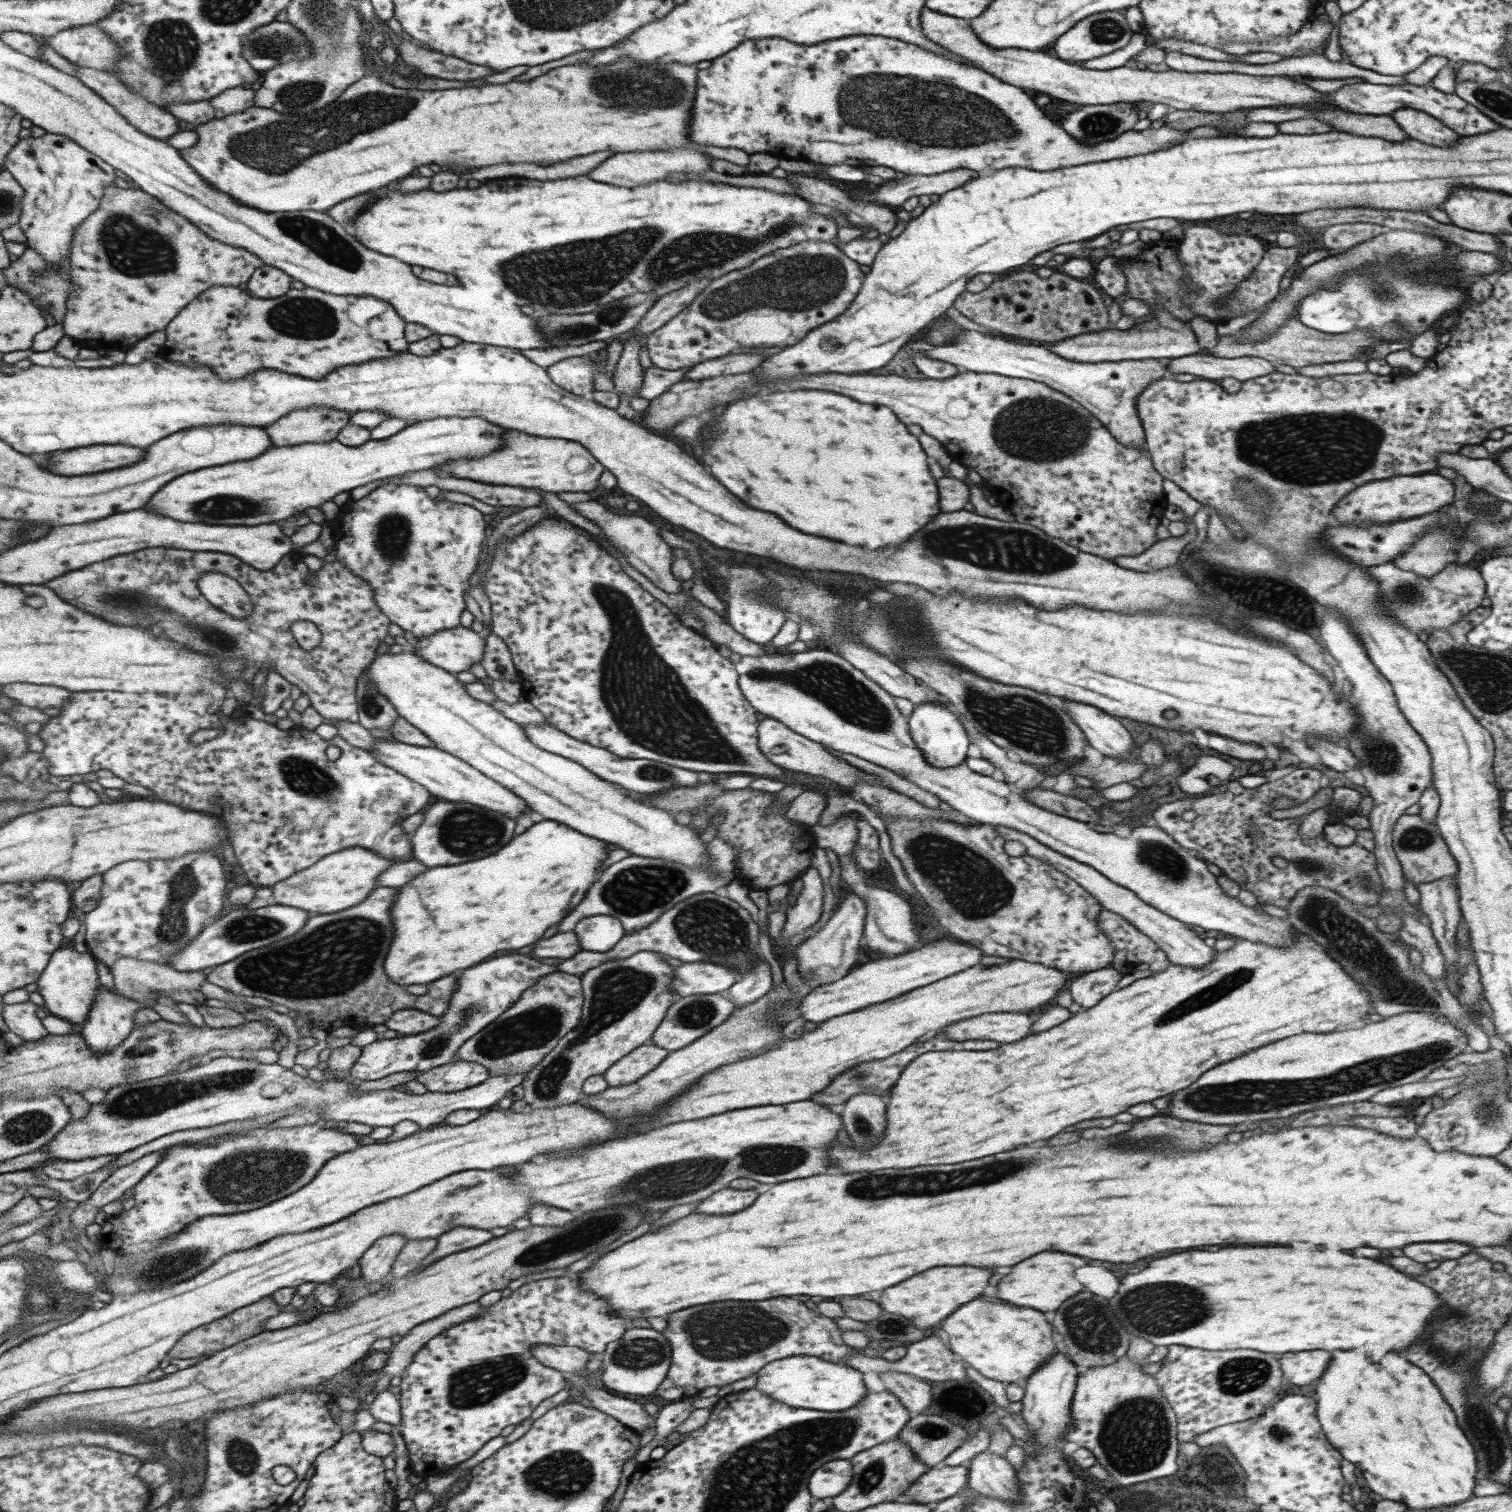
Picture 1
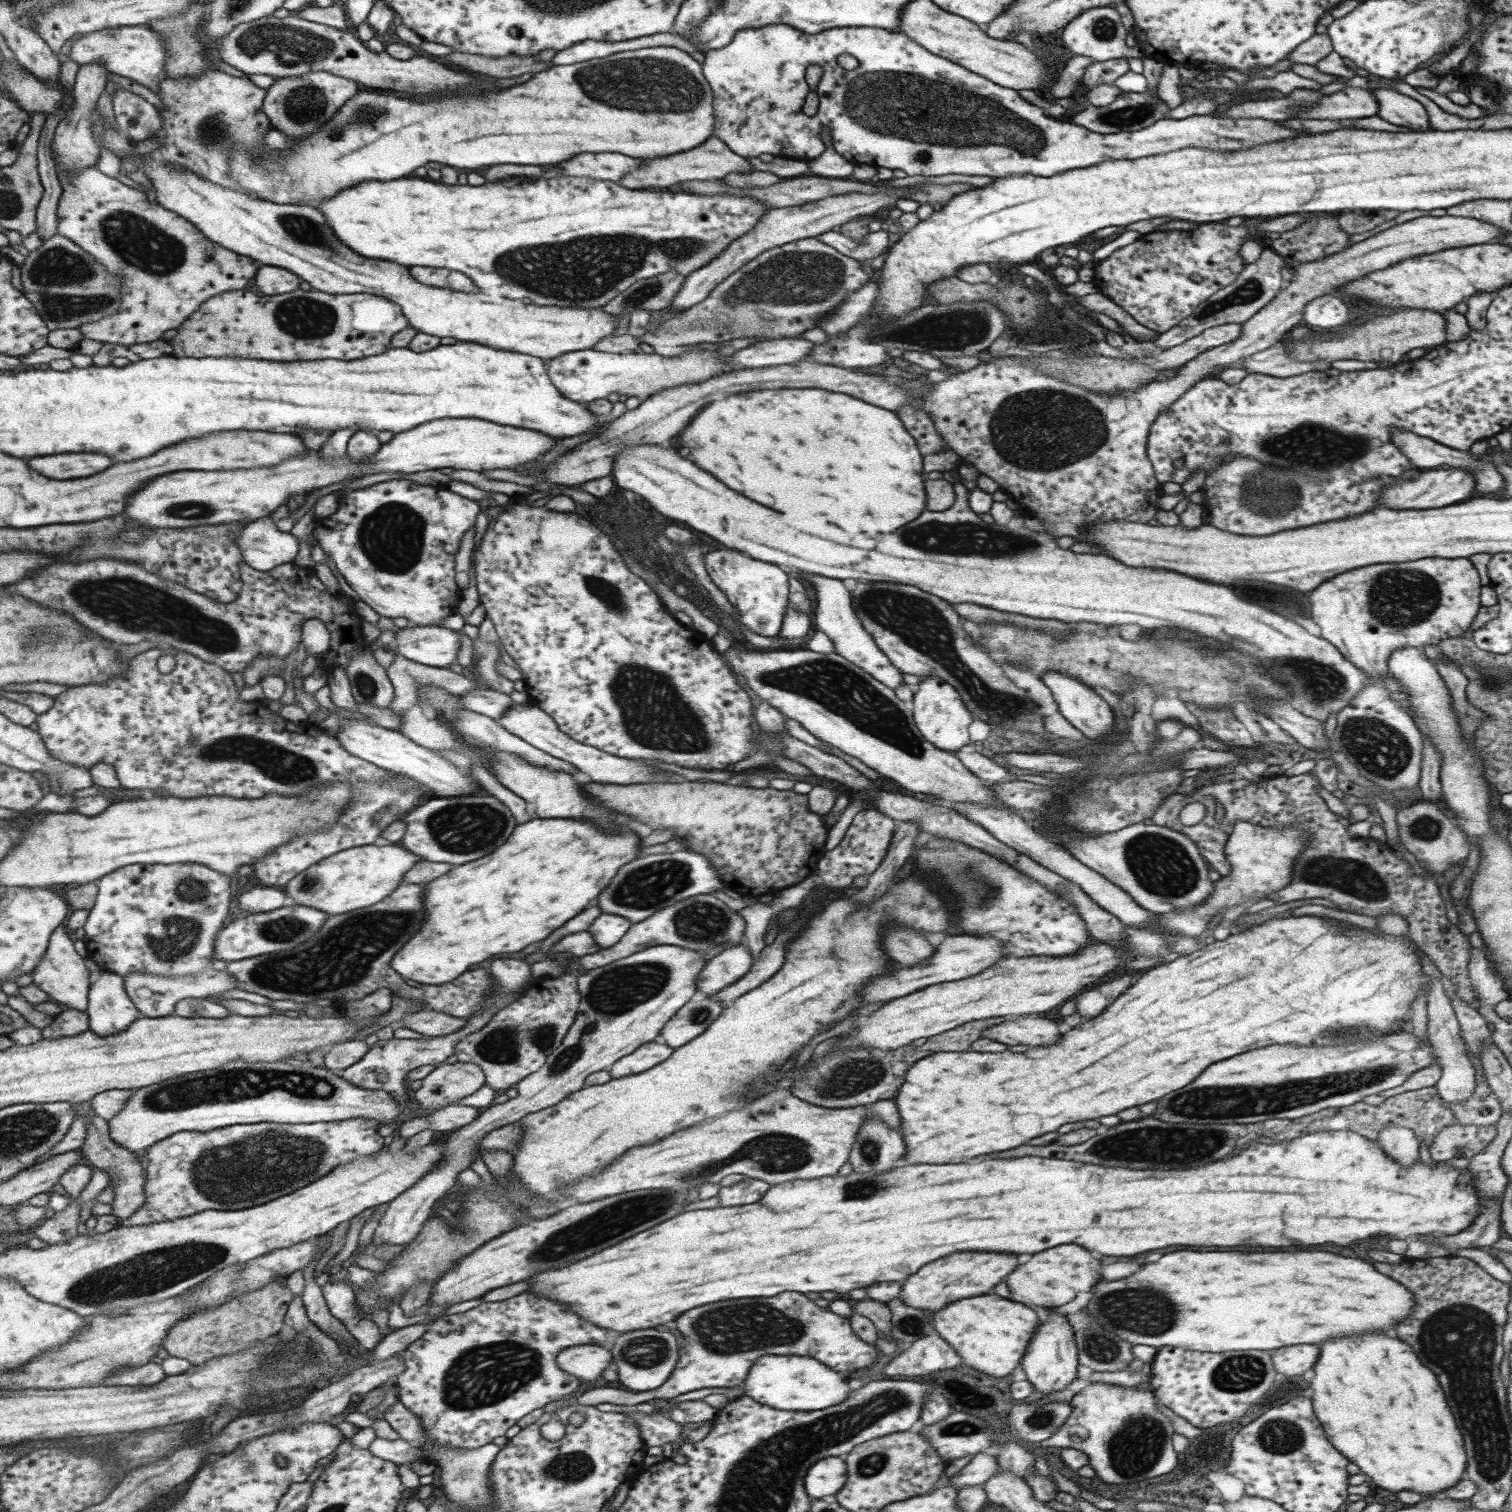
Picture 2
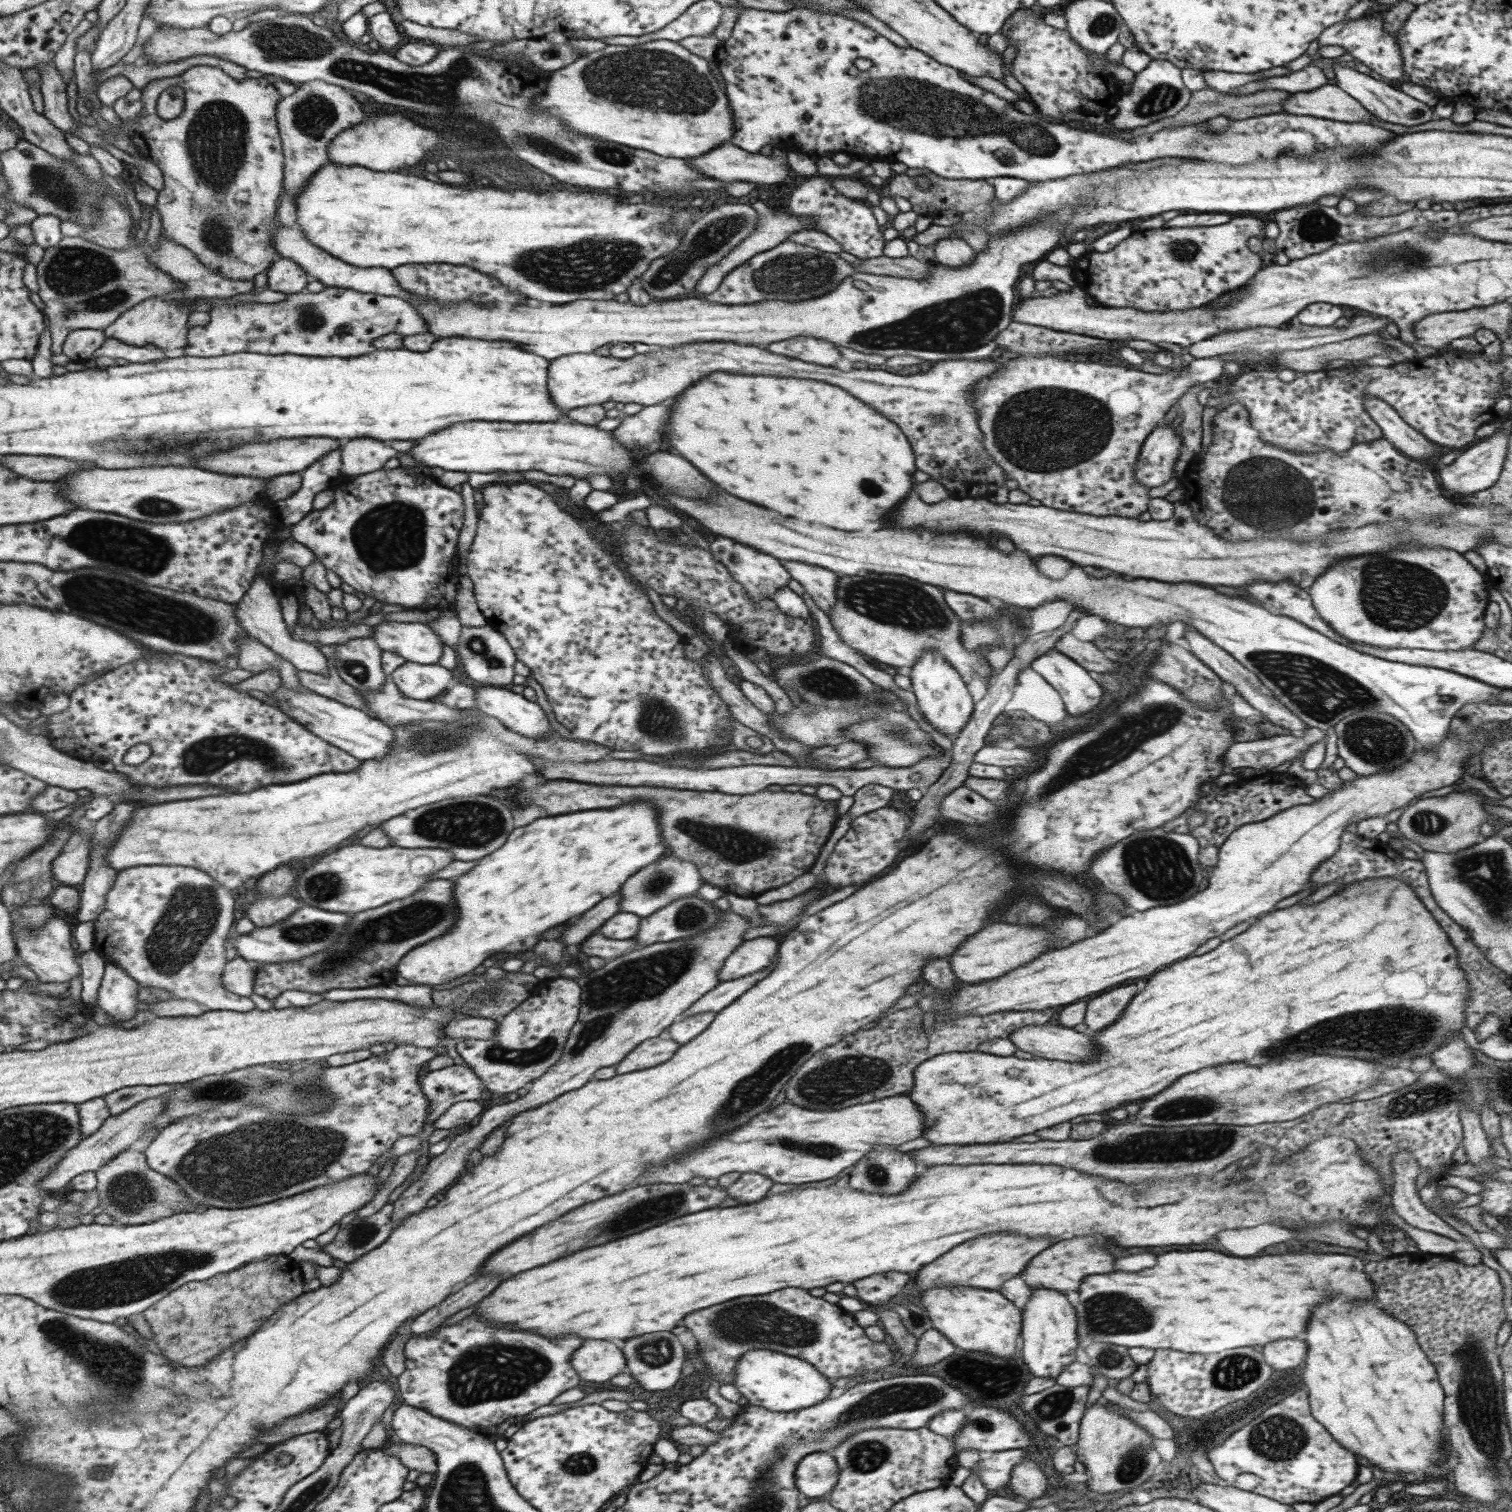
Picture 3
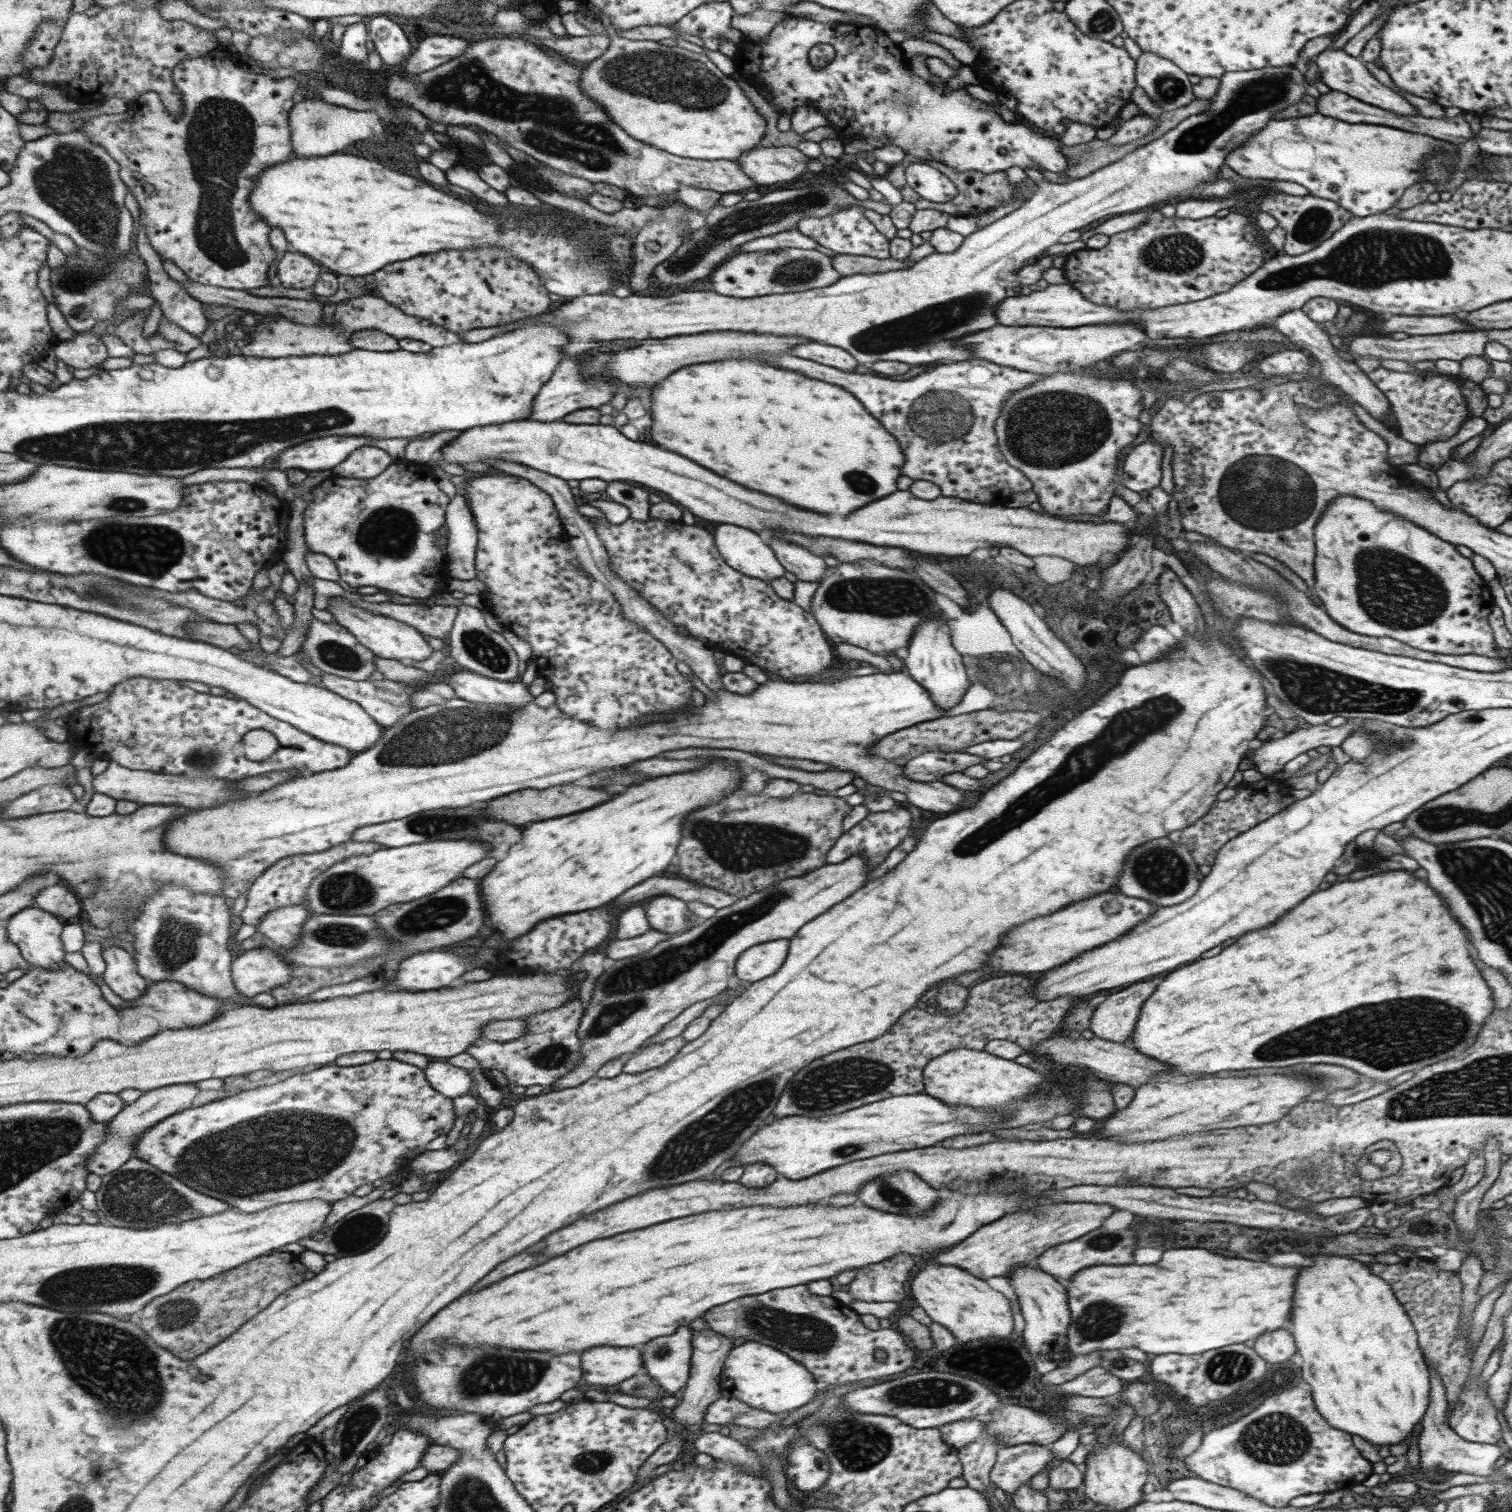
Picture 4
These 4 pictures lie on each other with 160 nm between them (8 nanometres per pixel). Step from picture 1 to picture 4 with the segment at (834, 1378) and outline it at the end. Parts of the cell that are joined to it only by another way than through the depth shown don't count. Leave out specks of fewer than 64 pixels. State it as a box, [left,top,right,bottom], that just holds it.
[720,1342,817,1414]

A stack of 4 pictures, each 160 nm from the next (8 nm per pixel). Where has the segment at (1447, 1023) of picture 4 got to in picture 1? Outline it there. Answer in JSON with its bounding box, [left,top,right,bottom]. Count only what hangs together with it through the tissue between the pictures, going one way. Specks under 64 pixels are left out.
[829,932,1372,1174]

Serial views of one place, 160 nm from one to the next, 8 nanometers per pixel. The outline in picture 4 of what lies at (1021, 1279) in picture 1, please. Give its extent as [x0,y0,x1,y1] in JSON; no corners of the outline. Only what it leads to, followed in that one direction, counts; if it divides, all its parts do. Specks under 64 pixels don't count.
[1037,1212,1135,1280]

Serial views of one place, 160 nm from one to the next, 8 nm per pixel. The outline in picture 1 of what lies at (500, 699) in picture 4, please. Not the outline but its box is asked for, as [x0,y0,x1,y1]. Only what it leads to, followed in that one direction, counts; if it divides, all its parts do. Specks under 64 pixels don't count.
[522,724,703,794]

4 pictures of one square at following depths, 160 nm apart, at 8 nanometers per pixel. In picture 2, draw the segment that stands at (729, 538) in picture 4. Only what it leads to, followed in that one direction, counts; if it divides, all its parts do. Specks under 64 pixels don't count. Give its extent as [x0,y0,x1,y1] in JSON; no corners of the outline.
[705,548,787,637]

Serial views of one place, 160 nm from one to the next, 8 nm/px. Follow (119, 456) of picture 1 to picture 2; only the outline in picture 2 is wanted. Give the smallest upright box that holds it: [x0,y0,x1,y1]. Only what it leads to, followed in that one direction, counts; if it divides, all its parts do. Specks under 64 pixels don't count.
[31,454,113,478]

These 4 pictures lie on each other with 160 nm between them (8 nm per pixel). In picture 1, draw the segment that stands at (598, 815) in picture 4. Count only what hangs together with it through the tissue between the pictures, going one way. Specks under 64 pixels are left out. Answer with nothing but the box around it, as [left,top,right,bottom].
[385,820,607,984]

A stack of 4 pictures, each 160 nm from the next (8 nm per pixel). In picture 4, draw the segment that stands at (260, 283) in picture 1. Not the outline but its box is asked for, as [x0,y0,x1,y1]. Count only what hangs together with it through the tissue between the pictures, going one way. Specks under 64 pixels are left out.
[276,252,324,288]

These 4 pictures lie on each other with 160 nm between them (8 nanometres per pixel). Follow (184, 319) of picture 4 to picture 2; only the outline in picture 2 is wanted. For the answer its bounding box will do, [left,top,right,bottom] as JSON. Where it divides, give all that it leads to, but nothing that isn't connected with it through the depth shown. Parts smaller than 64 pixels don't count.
[169,288,409,362]

